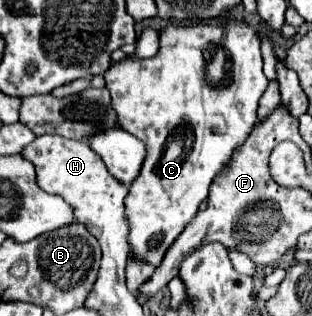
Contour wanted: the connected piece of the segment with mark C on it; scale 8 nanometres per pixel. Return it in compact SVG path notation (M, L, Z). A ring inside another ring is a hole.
M229 19L227 23L199 23L199 25L187 25L187 27L181 27L181 25L167 25L161 33L159 33L159 53L151 59L143 59L143 61L121 61L121 63L115 63L111 65L107 71L105 71L105 81L107 81L107 89L111 93L111 107L113 111L117 113L117 125L125 131L129 131L131 135L135 135L137 139L141 139L147 147L147 155L145 155L145 161L141 165L141 173L139 177L133 181L131 185L131 193L127 195L125 199L125 207L127 207L127 217L131 219L131 231L129 231L129 247L133 249L133 253L139 257L139 259L145 259L153 265L159 265L167 247L177 239L177 235L183 231L183 227L193 219L193 215L197 213L199 209L199 203L207 199L207 193L209 193L209 185L211 181L215 179L215 175L223 169L223 165L229 161L231 153L235 151L235 147L239 147L243 143L243 139L249 135L251 127L257 123L257 103L267 87L267 77L263 75L263 59L261 59L261 39L255 31L253 25L249 25L247 21L239 21L239 19ZM209 47L223 47L231 53L231 61L233 61L233 76L227 87L221 87L221 89L213 89L213 87L207 87L207 79L205 79L205 51Z

